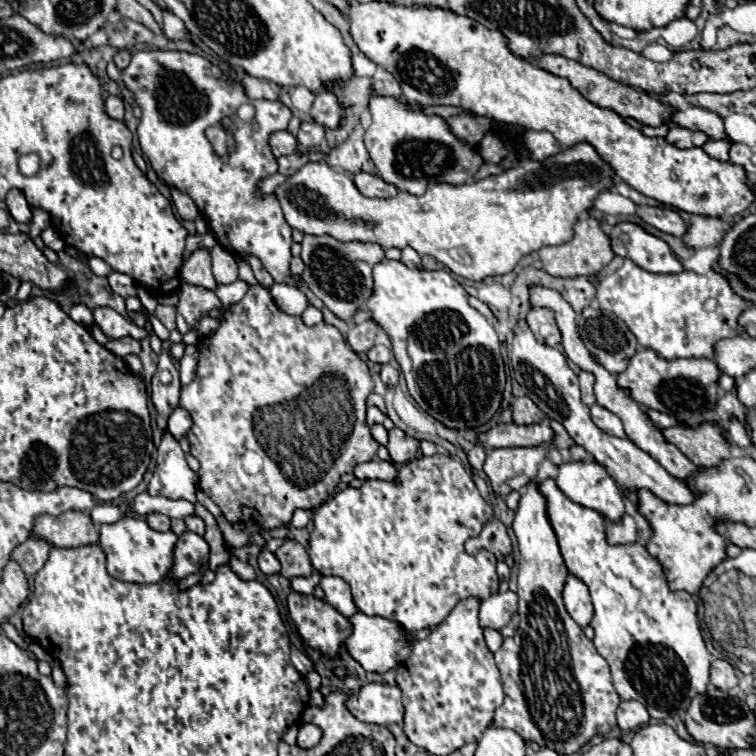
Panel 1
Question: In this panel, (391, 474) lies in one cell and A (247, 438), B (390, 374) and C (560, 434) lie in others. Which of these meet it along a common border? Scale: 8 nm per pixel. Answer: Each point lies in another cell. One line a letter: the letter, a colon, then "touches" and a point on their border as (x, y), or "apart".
A: touches (362, 463)
B: apart
C: apart

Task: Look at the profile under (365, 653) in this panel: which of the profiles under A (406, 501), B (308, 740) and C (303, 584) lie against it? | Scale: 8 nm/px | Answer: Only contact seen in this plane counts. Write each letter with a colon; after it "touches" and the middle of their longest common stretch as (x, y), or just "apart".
A: touches (387, 619)
B: apart
C: apart

